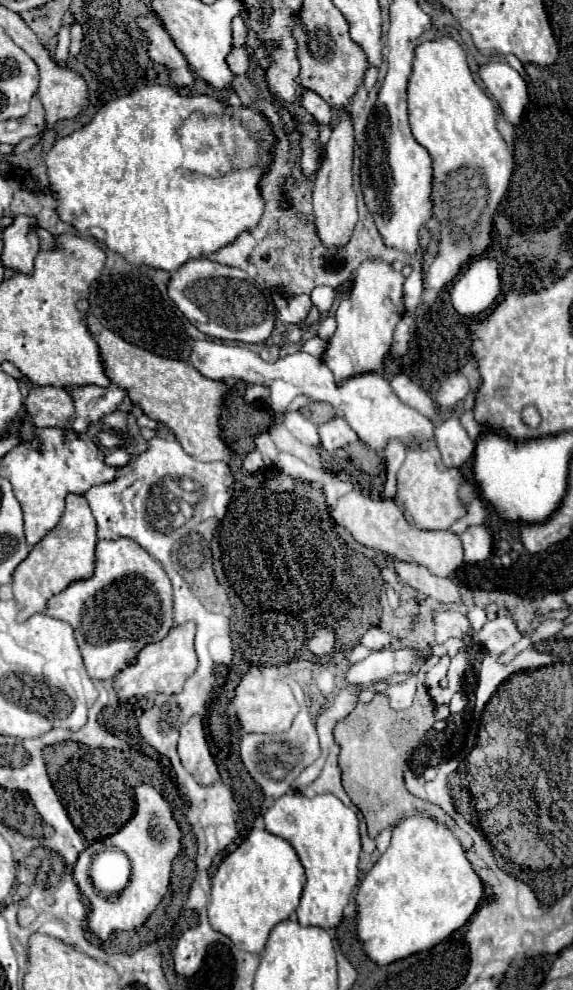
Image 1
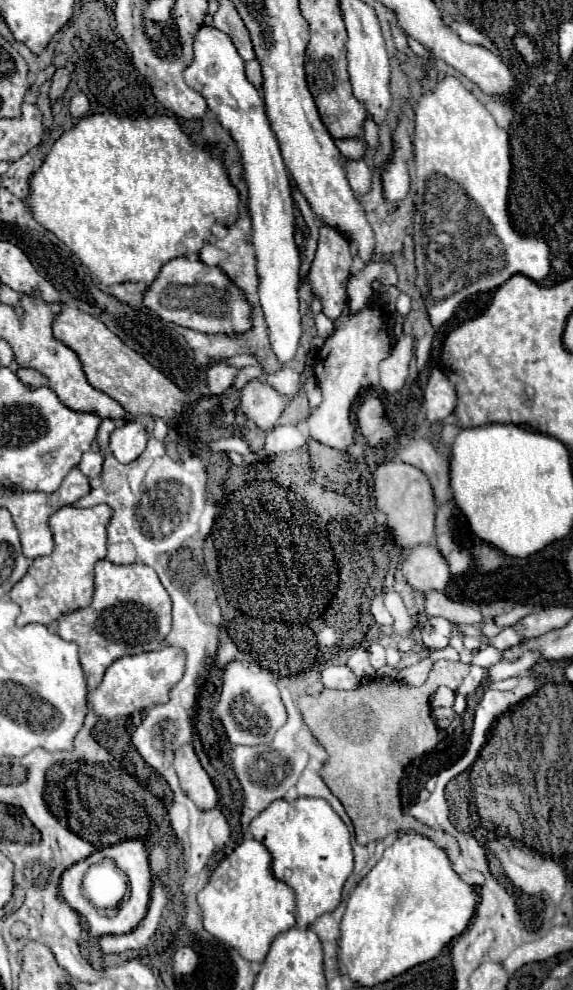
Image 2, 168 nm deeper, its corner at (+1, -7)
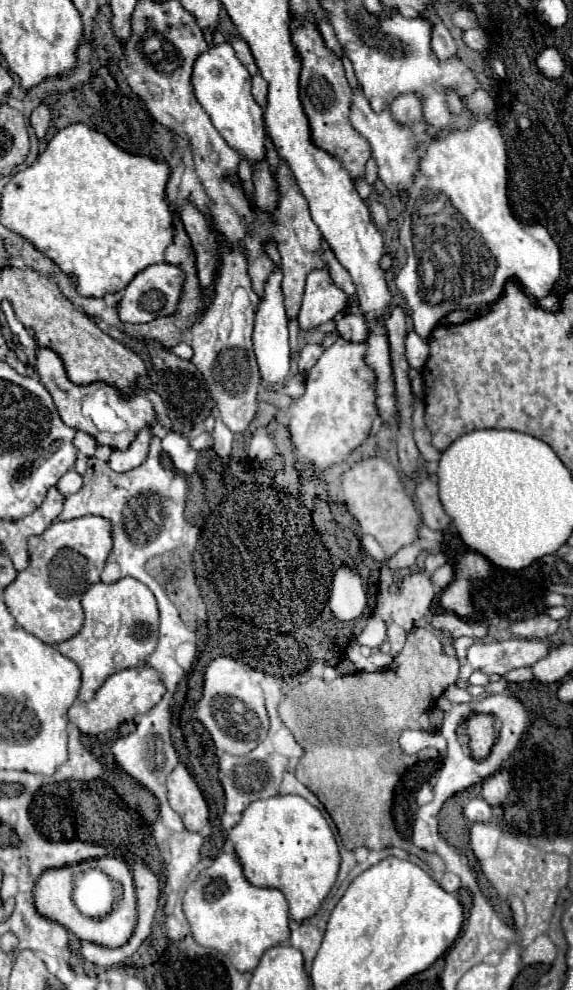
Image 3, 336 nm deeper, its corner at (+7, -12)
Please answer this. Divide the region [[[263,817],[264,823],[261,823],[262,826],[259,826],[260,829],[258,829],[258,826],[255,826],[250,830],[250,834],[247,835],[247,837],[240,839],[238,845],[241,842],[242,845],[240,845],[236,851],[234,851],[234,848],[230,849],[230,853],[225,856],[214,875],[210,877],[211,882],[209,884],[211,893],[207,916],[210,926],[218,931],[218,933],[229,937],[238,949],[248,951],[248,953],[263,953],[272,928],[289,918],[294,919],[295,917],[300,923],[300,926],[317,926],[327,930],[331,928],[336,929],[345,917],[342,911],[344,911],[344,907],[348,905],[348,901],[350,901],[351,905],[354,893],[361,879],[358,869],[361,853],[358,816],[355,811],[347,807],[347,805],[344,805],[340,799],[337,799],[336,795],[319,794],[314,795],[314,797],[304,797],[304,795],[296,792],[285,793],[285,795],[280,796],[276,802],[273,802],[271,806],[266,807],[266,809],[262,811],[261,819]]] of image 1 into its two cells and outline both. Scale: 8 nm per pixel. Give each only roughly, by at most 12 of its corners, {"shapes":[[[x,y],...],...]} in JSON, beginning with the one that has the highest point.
{"shapes":[[[336,795],[262,811],[306,876],[300,926],[337,928],[360,882],[359,820]],[[255,826],[210,877],[210,926],[263,953],[306,884]]]}

